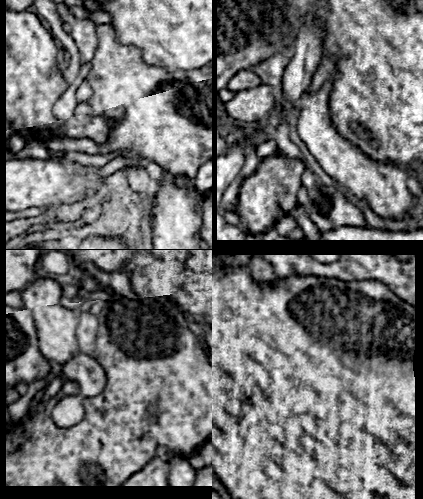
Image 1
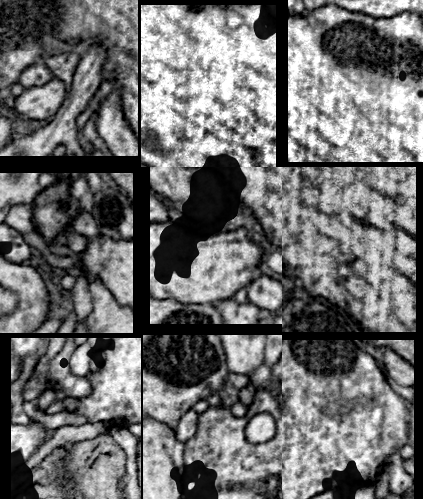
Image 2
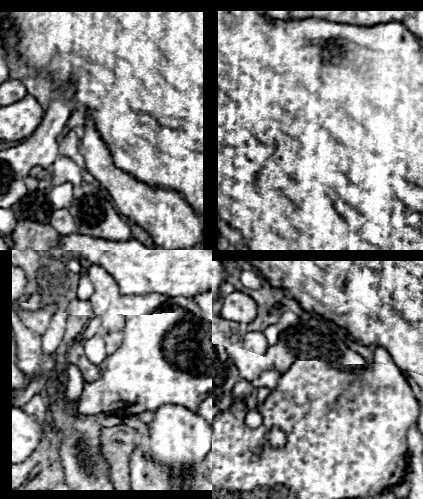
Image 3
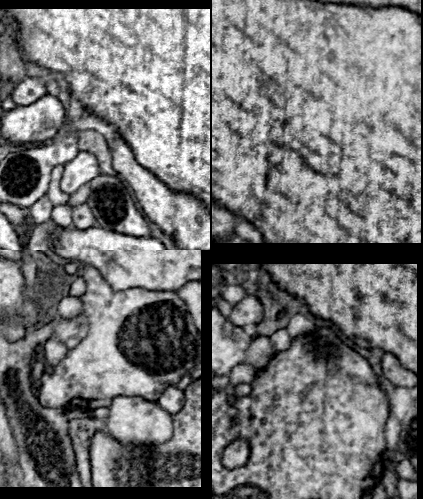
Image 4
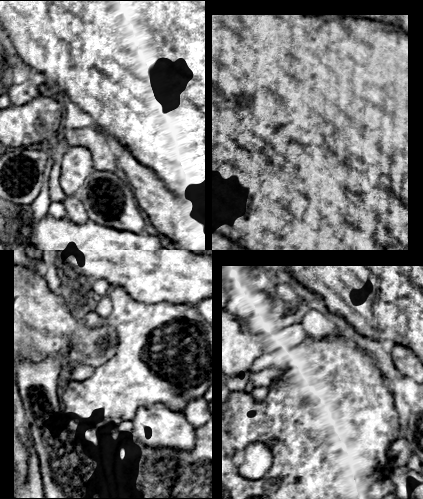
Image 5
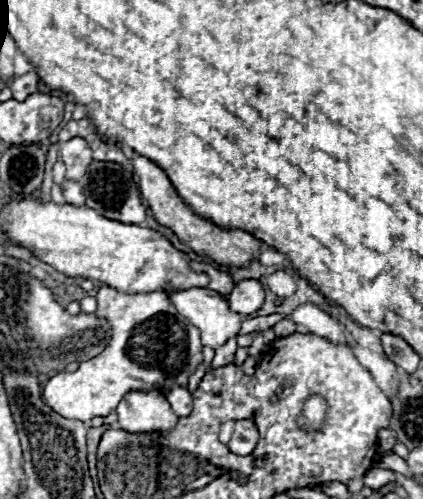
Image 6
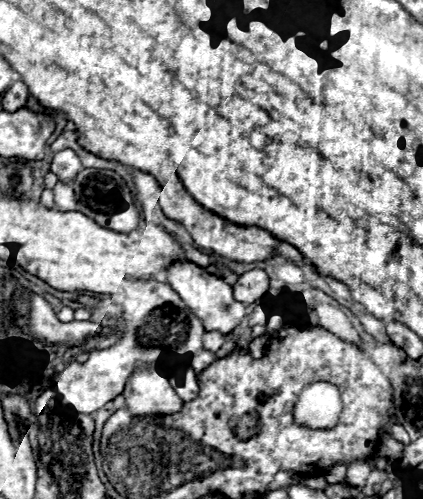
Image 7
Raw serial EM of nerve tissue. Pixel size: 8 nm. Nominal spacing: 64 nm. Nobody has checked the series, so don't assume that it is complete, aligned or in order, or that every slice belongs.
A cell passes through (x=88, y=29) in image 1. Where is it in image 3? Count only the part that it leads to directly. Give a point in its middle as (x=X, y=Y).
(x=86, y=288)

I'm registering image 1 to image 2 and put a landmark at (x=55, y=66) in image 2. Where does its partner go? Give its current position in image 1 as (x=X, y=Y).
(x=260, y=70)

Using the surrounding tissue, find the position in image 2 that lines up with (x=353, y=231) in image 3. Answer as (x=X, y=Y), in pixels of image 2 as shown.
(x=355, y=221)

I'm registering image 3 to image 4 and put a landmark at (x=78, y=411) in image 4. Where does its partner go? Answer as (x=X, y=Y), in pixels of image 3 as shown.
(x=116, y=415)

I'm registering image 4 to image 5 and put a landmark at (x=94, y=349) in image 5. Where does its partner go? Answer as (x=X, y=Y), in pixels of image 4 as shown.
(x=67, y=332)

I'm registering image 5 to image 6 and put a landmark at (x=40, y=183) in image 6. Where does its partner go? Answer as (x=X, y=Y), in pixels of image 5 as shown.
(x=36, y=190)

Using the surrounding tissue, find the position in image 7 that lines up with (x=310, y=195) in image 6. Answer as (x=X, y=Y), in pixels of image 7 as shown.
(x=317, y=185)

